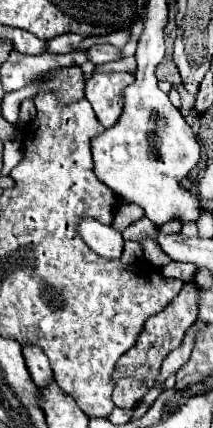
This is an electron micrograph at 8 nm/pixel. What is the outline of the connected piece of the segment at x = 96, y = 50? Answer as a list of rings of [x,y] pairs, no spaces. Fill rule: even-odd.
[[[97,44],[97,46],[91,46],[87,50],[87,56],[93,64],[103,64],[103,62],[119,60],[119,50],[111,44]]]

